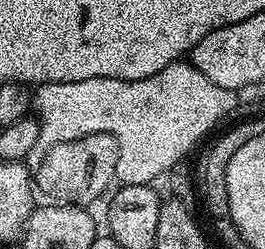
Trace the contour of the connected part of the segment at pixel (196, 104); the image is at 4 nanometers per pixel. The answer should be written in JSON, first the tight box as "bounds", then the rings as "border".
{"bounds":[34,60,237,186],"border":[[[177,60],[157,70],[142,80],[122,80],[121,78],[95,78],[77,82],[46,82],[34,90],[34,114],[40,120],[35,153],[43,156],[54,144],[78,140],[91,134],[109,134],[118,140],[118,178],[125,186],[155,183],[174,168],[183,163],[187,154],[236,106],[237,91],[218,88],[214,80],[206,80],[198,68],[187,61]]]}

